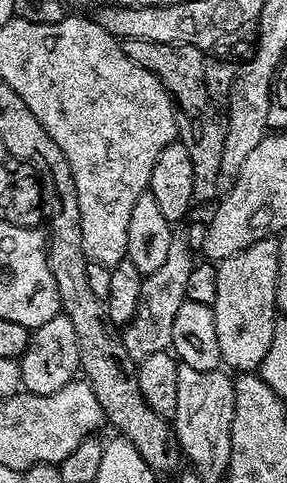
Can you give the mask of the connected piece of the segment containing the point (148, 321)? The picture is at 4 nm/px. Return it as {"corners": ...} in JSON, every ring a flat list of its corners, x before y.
{"corners":[[184,232,172,234,168,248,168,257,157,267,156,271,144,276,141,296,138,299,137,312,121,336,130,360,140,361,149,355,166,352,172,341,174,316,186,300,185,286,189,283,189,274,195,264,195,253,188,247,188,239]]}

